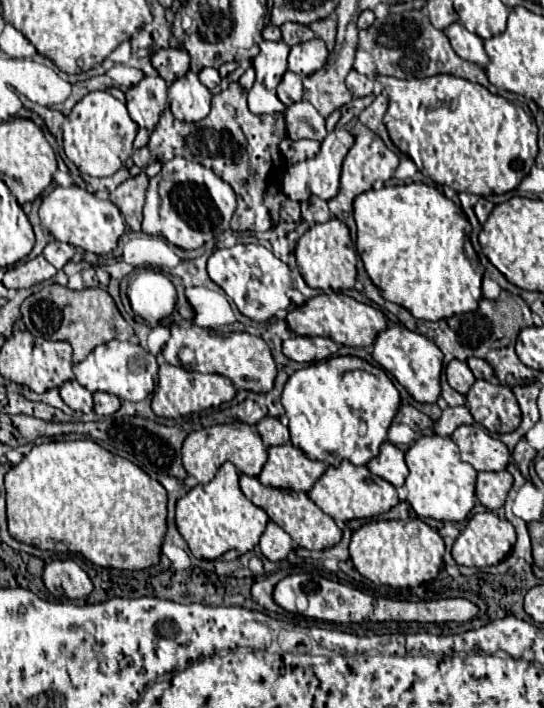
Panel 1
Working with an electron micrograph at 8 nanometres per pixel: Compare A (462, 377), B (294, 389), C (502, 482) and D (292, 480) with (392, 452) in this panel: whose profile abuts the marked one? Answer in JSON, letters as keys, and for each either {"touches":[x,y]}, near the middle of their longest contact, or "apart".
{"A":"apart","B":{"touches":[377,453]},"C":"apart","D":"apart"}

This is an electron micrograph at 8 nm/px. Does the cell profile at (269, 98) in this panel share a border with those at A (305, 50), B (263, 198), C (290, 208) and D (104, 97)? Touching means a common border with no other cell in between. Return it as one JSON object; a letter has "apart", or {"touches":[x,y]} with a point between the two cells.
{"A":"apart","B":{"touches":[258,113]},"C":"apart","D":"apart"}

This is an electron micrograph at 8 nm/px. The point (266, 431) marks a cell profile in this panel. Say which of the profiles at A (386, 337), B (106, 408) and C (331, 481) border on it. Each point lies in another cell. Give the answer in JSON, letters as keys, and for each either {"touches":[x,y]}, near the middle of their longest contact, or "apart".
{"A":"apart","B":"apart","C":"apart"}

